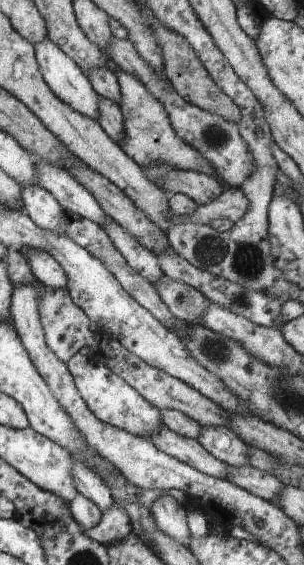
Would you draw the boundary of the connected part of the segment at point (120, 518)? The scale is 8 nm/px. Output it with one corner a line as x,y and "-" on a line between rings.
113,502
113,507
102,513
101,521
97,527
83,530
84,535
104,546
123,541
125,537
131,535
131,532
132,527
127,513
115,502

